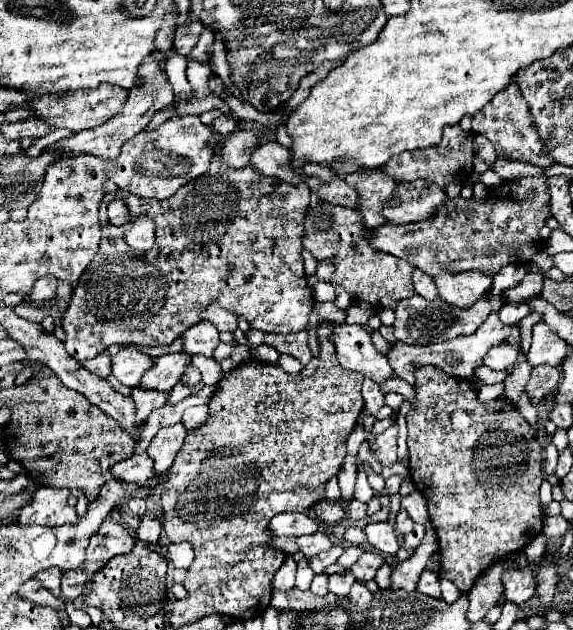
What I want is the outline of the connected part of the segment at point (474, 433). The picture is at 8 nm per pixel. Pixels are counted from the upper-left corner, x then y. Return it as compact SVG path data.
M420 366L420 368L416 368L414 376L416 376L416 382L414 382L414 390L416 390L414 408L406 414L406 424L408 424L408 450L410 450L410 476L414 480L416 490L426 498L430 520L434 522L436 532L438 532L440 564L442 564L440 578L446 578L446 580L454 582L458 586L458 590L462 594L466 594L472 588L474 578L478 578L488 566L492 566L502 556L520 552L532 538L536 538L542 532L544 512L542 512L540 498L538 498L538 490L540 490L540 484L544 480L544 476L542 476L542 448L540 448L540 442L536 440L534 428L520 416L520 412L516 410L516 406L512 406L504 398L496 398L492 402L480 404L478 402L478 392L472 386L472 382L460 380L460 378L452 378L450 374L444 374L436 366Z

